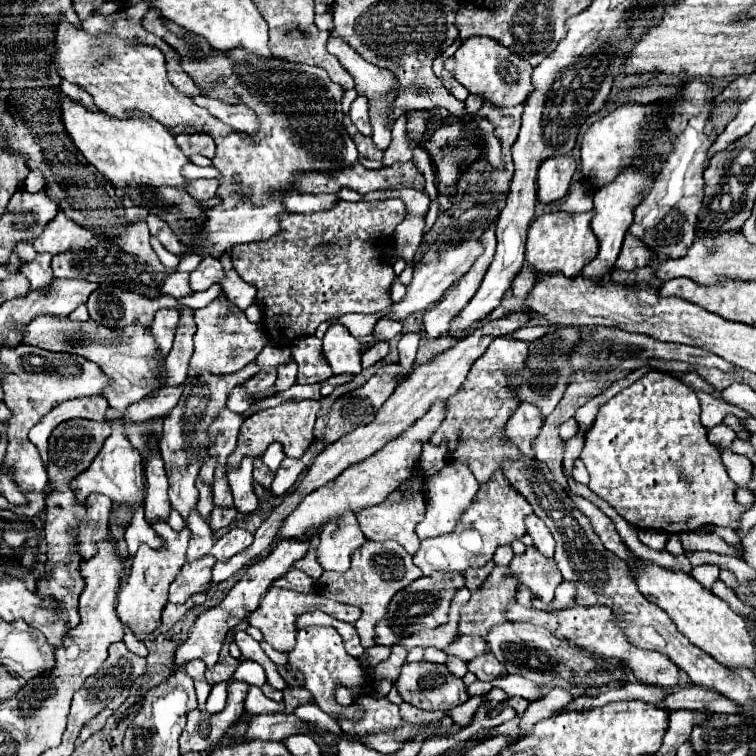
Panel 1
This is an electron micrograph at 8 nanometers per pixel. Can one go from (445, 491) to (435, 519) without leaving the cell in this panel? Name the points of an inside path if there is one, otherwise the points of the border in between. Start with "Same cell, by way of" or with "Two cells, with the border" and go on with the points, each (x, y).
Same cell, by way of (442, 505)

